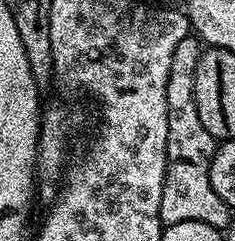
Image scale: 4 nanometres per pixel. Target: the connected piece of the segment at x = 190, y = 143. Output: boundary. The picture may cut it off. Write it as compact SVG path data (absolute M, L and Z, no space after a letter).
M192 35L182 39L182 43L174 47L170 79L166 87L168 155L171 165L194 165L194 163L204 163L206 159L206 179L210 179L210 159L214 159L218 142L210 135L210 131L206 131L206 127L202 127L202 119L198 119L198 103L194 103L194 75L198 71L201 52L201 42Z

